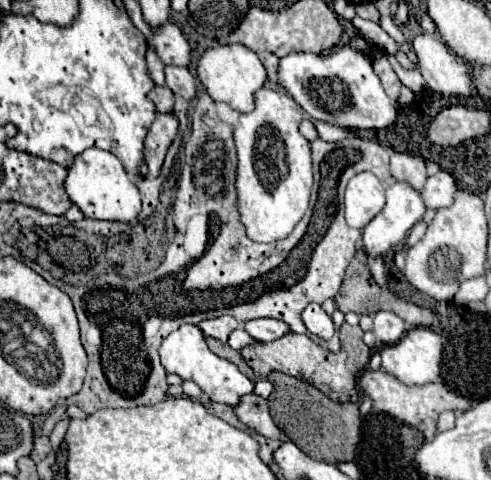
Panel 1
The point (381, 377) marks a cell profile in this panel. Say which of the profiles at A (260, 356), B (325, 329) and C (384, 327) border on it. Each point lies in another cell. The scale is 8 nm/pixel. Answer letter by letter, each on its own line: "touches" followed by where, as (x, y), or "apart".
A: touches (357, 381)
B: apart
C: apart

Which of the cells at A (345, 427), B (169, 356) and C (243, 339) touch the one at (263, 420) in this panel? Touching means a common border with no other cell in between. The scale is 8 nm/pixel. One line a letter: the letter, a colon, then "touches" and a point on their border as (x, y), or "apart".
A: touches (272, 419)
B: touches (242, 397)
C: apart

